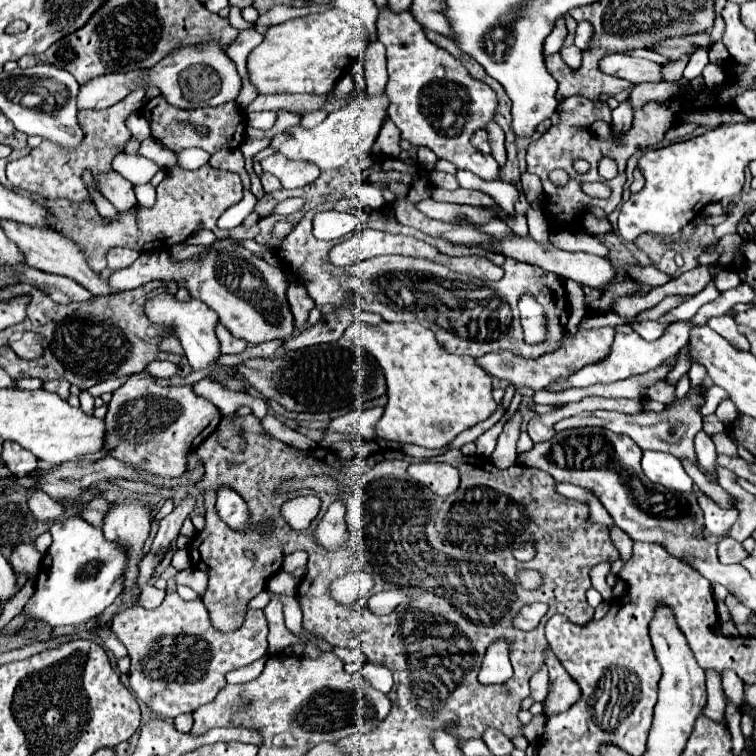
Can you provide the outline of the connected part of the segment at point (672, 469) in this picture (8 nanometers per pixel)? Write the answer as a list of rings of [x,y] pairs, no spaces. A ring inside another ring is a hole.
[[[644,450],[642,472],[646,474],[646,478],[650,482],[662,484],[662,486],[676,490],[676,492],[688,492],[694,486],[692,478],[682,468],[682,462],[672,454]]]

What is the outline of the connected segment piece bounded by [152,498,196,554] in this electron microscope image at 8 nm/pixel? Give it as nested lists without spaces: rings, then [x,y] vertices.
[[[186,498],[186,500],[182,500],[182,504],[178,504],[178,508],[174,508],[174,512],[170,516],[166,516],[160,522],[158,534],[156,534],[154,544],[152,544],[152,552],[162,550],[162,554],[166,554],[166,550],[170,548],[170,542],[176,540],[176,536],[182,528],[182,522],[188,518],[190,512],[194,512],[194,508],[196,508],[196,500]]]

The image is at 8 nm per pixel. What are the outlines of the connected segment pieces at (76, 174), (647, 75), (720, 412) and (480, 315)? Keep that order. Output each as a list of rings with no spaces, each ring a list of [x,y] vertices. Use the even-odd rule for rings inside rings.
[[[136,88],[134,92],[130,92],[126,98],[122,98],[120,102],[116,102],[114,106],[106,108],[106,110],[84,110],[78,112],[78,124],[84,132],[82,142],[76,148],[62,148],[50,140],[44,140],[38,148],[34,148],[28,156],[20,158],[20,160],[12,160],[6,166],[6,176],[12,182],[14,188],[22,188],[26,192],[32,194],[40,194],[44,198],[66,198],[66,200],[90,200],[90,194],[84,188],[82,182],[82,172],[88,168],[92,170],[92,174],[100,174],[100,172],[108,172],[112,170],[110,162],[118,152],[124,152],[124,146],[128,142],[128,138],[132,136],[130,130],[126,128],[124,120],[128,114],[132,114],[134,110],[140,108],[140,100],[146,94],[144,88]]]
[[[608,54],[600,60],[598,68],[604,74],[624,78],[632,84],[638,82],[656,82],[662,80],[660,76],[660,64],[642,60],[642,58],[632,58],[632,56],[622,56],[622,54]]]
[[[724,400],[724,402],[718,406],[716,416],[718,416],[726,426],[728,426],[728,424],[732,424],[732,422],[740,416],[740,412],[738,412],[738,408],[734,406],[732,400]]]
[[[344,198],[342,200],[328,200],[316,208],[312,208],[310,212],[304,214],[302,222],[294,228],[294,232],[282,242],[282,246],[278,248],[278,256],[282,258],[282,262],[296,272],[296,280],[298,282],[304,282],[304,286],[308,288],[308,294],[310,298],[320,306],[320,304],[332,304],[332,306],[338,306],[340,302],[344,302],[346,298],[346,292],[348,290],[354,290],[358,292],[358,306],[362,310],[368,310],[368,312],[376,312],[380,314],[384,320],[388,322],[420,322],[428,328],[432,328],[434,332],[440,330],[440,344],[444,344],[444,348],[448,348],[450,352],[456,352],[456,354],[468,354],[468,356],[484,356],[484,354],[490,354],[490,352],[498,352],[498,350],[510,350],[512,354],[520,356],[520,358],[526,358],[526,360],[532,360],[532,358],[538,358],[542,354],[548,354],[548,352],[556,352],[560,348],[560,342],[566,334],[566,322],[570,318],[570,304],[568,304],[568,298],[566,298],[566,280],[562,280],[560,276],[556,274],[550,274],[550,272],[544,272],[542,268],[536,268],[536,266],[530,266],[530,264],[522,264],[522,262],[516,262],[512,258],[506,258],[506,256],[492,256],[488,254],[490,260],[494,260],[498,266],[504,268],[504,278],[500,282],[482,282],[478,278],[472,278],[472,276],[466,276],[466,274],[458,274],[458,272],[452,272],[448,266],[444,264],[438,264],[434,260],[426,260],[426,258],[408,258],[408,256],[378,256],[378,258],[370,258],[370,260],[364,260],[364,262],[358,262],[354,266],[334,266],[330,260],[328,260],[328,252],[334,244],[338,244],[340,240],[318,240],[314,238],[312,234],[312,220],[314,220],[314,214],[320,212],[320,210],[336,210],[336,212],[366,212],[366,226],[370,224],[374,228],[376,222],[382,222],[382,230],[384,232],[392,232],[392,234],[404,234],[404,236],[414,236],[430,246],[434,246],[440,254],[446,254],[446,256],[460,256],[460,254],[466,254],[468,250],[466,248],[456,248],[452,246],[450,242],[442,240],[442,238],[432,238],[428,234],[422,234],[420,230],[414,230],[410,226],[404,226],[404,224],[398,224],[394,220],[384,220],[380,212],[376,210],[370,210],[368,208],[358,208],[358,204],[344,204]],[[530,290],[536,294],[538,302],[542,306],[546,306],[548,310],[548,340],[544,344],[538,344],[538,346],[528,346],[524,340],[522,340],[522,326],[520,326],[520,312],[518,312],[518,300],[520,296]]]

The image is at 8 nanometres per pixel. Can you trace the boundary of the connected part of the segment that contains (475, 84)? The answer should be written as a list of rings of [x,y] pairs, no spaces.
[[[388,4],[382,6],[376,20],[376,36],[386,46],[388,54],[388,118],[400,128],[402,140],[412,144],[412,148],[402,152],[398,158],[406,164],[416,164],[416,148],[426,146],[438,158],[452,162],[456,168],[470,170],[484,180],[494,180],[500,168],[494,156],[482,154],[470,144],[470,136],[494,120],[498,100],[490,86],[474,80],[460,60],[432,44],[410,8],[396,14]]]

